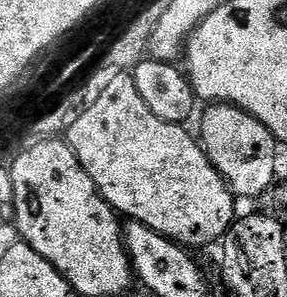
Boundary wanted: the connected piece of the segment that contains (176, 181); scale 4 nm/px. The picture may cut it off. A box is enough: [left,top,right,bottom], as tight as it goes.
[64,73,236,246]

